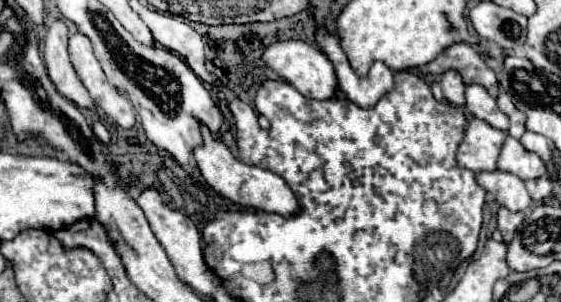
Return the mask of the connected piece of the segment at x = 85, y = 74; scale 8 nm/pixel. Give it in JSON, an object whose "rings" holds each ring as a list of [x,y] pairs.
{"rings":[[[72,33],[70,43],[68,43],[68,51],[70,51],[70,61],[72,61],[80,81],[88,89],[92,101],[116,125],[120,125],[122,129],[130,129],[136,121],[134,107],[130,105],[130,101],[122,93],[118,93],[118,89],[114,89],[114,85],[110,85],[106,81],[106,75],[104,75],[98,59],[94,57],[92,41],[82,33]]]}

